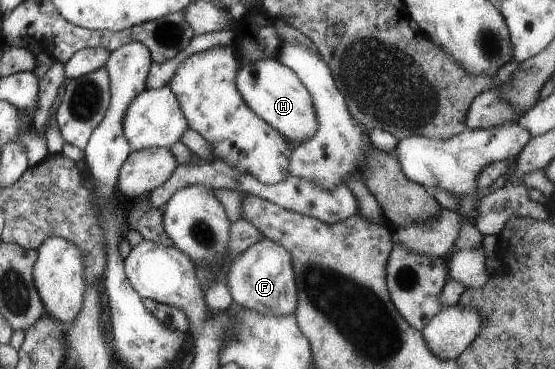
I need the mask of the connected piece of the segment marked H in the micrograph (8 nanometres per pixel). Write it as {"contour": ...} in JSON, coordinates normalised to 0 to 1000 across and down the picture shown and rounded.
{"contour":[[[476,157],[434,173],[423,198],[422,230],[438,282],[528,393],[539,393],[568,363],[571,339],[557,252],[542,220],[495,160]]]}

